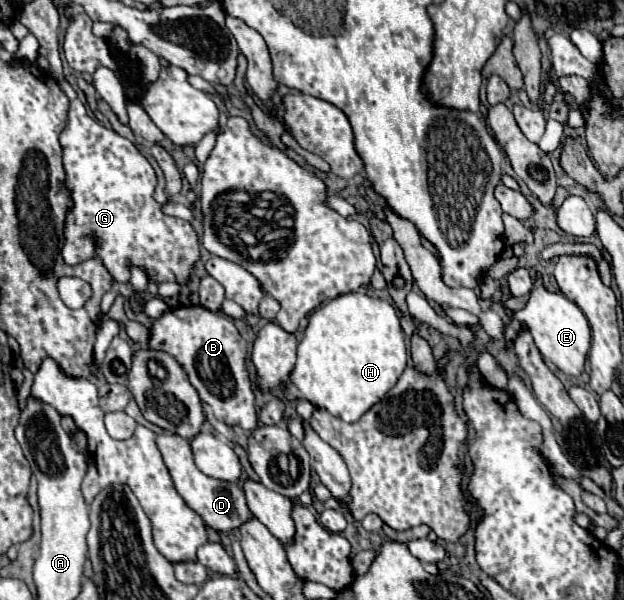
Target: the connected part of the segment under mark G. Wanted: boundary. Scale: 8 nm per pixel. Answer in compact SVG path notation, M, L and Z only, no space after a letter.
M72 100L68 124L60 134L66 180L72 208L66 214L62 258L74 266L88 258L100 258L116 282L130 282L130 268L142 268L156 284L176 282L184 286L200 258L198 236L190 222L162 212L154 200L156 174L138 148L88 116L80 100Z

